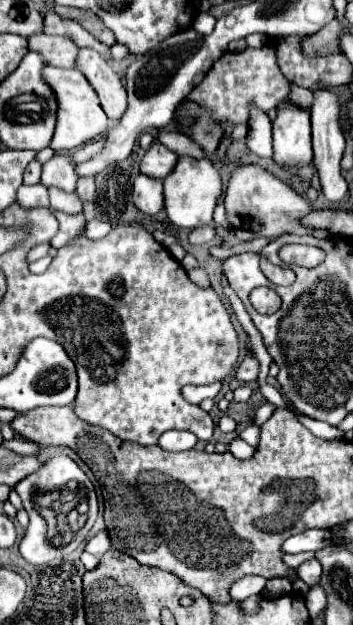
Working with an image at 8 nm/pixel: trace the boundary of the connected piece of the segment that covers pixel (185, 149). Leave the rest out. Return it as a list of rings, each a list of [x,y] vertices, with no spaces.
[[[161,130],[159,132],[159,142],[165,144],[169,150],[172,150],[178,156],[190,156],[197,160],[205,158],[202,149],[186,135],[175,134],[175,132],[169,134],[169,132]]]

